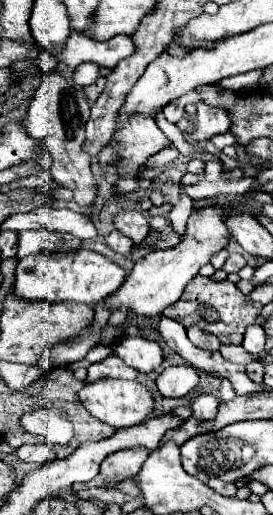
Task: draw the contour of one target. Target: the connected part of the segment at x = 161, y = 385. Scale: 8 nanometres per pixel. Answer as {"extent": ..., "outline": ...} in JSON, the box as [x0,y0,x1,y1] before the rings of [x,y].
{"extent":[156,365,198,399],"outline":[[[186,365],[168,367],[158,375],[156,385],[162,397],[168,397],[168,399],[184,397],[198,385],[198,373]]]}

